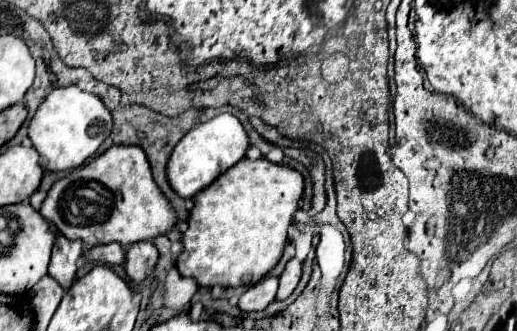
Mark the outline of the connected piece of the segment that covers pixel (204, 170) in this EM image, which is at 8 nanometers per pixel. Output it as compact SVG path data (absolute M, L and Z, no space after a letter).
M224 112L208 122L200 122L180 140L180 144L176 144L172 158L168 160L170 186L176 190L178 196L194 198L198 192L206 190L218 176L222 176L228 168L238 164L246 156L248 148L248 134L234 114Z

